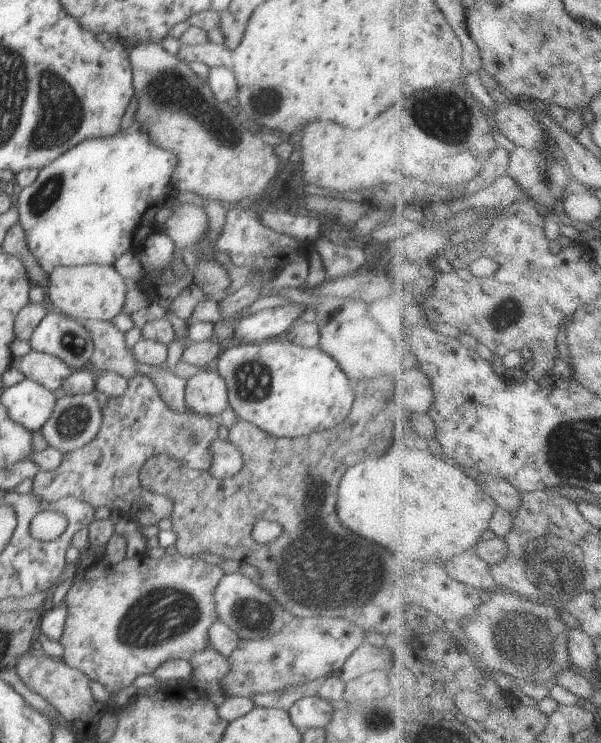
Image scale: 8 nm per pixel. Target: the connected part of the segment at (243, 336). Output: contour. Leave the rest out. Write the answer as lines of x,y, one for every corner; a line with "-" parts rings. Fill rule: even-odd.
302,304
276,306
240,319
233,332
234,343
261,343
285,335
301,314

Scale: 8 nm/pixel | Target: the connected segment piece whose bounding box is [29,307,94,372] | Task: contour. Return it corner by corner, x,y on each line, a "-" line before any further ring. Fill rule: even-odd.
50,307
29,343
32,351
59,358
72,372
90,368
94,350
90,333
78,320
60,318

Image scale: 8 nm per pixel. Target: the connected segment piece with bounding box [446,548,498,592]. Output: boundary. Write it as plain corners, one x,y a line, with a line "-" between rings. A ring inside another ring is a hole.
475,548
456,556
450,564
446,564
446,567
460,582
486,591
498,591
497,580
492,576
492,566
476,552

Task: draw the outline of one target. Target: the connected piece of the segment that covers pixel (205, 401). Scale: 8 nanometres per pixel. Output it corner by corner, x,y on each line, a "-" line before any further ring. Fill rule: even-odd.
215,367
199,369
187,380
185,406
195,413
217,418
229,407
226,381

